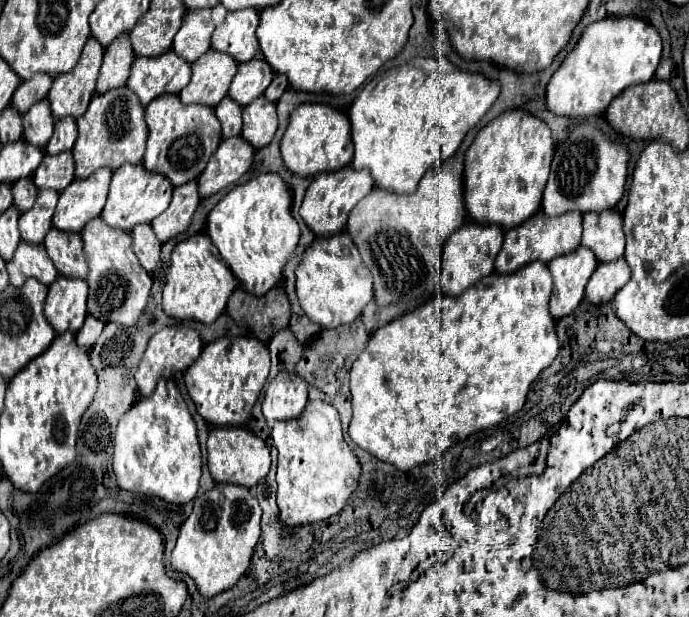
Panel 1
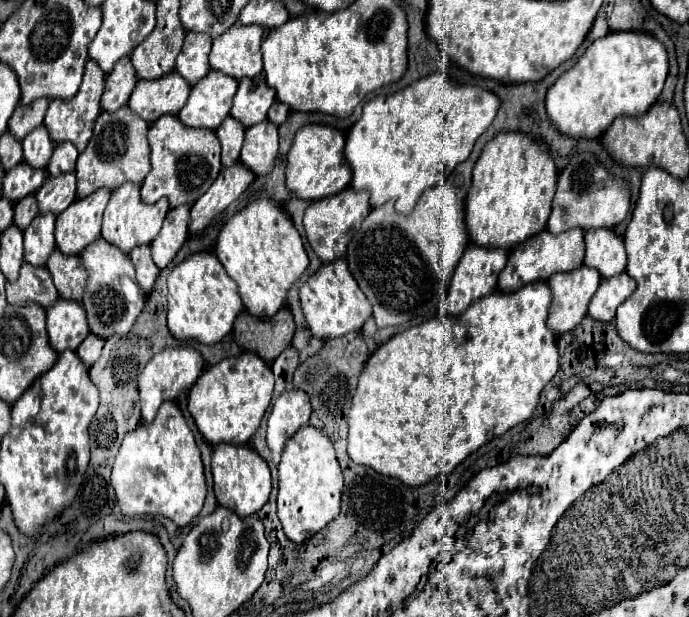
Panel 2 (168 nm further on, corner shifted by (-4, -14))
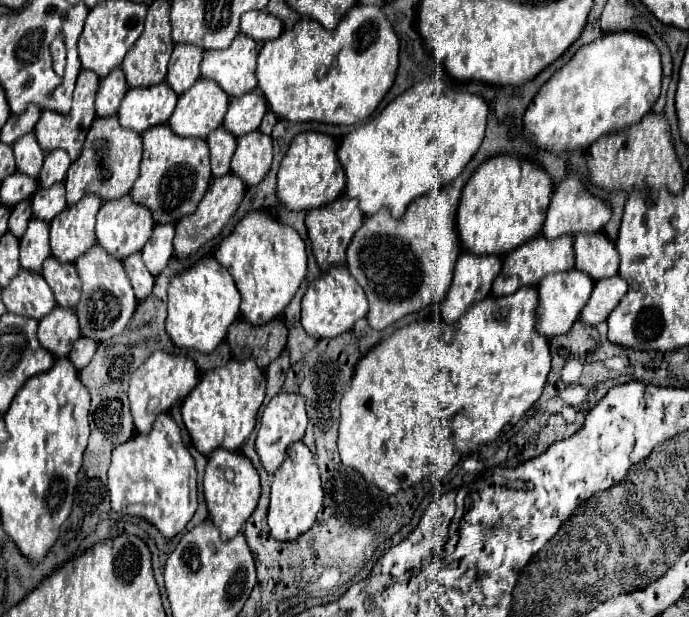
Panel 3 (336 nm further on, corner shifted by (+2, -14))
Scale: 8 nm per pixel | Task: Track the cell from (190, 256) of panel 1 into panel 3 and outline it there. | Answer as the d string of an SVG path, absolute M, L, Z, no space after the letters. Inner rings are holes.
M206 256L192 268L172 276L168 286L166 332L176 346L210 354L224 340L228 326L238 318L238 306L240 294L230 272Z

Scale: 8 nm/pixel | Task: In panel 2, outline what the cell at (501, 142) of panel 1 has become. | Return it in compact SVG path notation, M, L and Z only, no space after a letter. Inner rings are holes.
M500 132L474 164L472 186L465 201L465 223L470 240L484 248L510 250L546 228L558 170L542 142L520 132Z

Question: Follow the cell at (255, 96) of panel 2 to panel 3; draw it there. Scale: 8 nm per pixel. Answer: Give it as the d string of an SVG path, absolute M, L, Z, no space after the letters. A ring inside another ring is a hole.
M252 90L244 96L230 98L230 106L224 116L224 128L234 136L244 136L260 126L266 110L268 104L258 90Z

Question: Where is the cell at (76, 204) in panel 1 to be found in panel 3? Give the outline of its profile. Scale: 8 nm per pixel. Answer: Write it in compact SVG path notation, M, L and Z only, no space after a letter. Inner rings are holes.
M86 194L78 204L64 208L50 222L50 246L52 256L64 262L76 262L96 242L94 218L102 200L94 194Z

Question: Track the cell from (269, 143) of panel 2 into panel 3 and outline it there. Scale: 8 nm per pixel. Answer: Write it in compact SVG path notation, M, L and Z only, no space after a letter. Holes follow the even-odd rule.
M260 130L238 138L238 148L232 156L232 174L244 180L246 186L256 186L270 170L272 138Z

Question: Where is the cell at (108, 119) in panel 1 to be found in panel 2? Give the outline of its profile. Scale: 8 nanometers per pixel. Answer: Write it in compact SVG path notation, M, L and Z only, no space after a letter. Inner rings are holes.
M128 106L116 112L102 112L96 120L92 140L86 150L78 156L76 162L76 180L78 180L78 198L86 198L98 188L116 190L124 182L142 184L146 174L150 172L150 144L146 138L148 122L136 116Z

